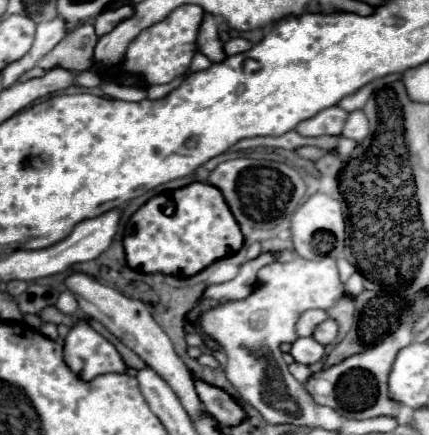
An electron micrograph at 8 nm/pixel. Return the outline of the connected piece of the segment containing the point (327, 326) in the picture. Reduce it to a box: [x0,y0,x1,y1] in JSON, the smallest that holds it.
[311,319,337,347]

